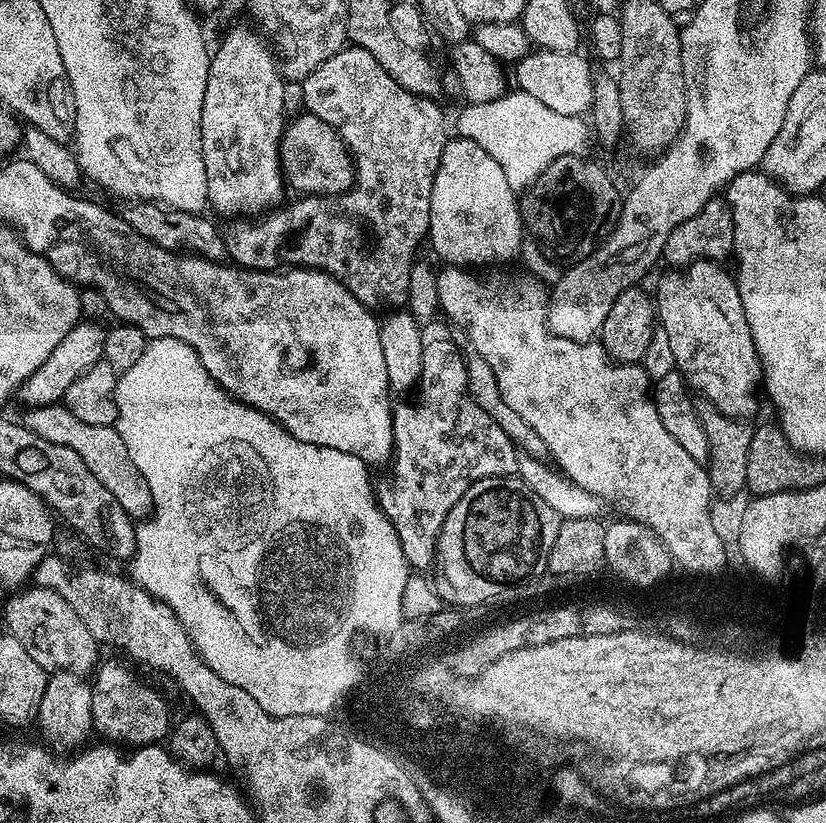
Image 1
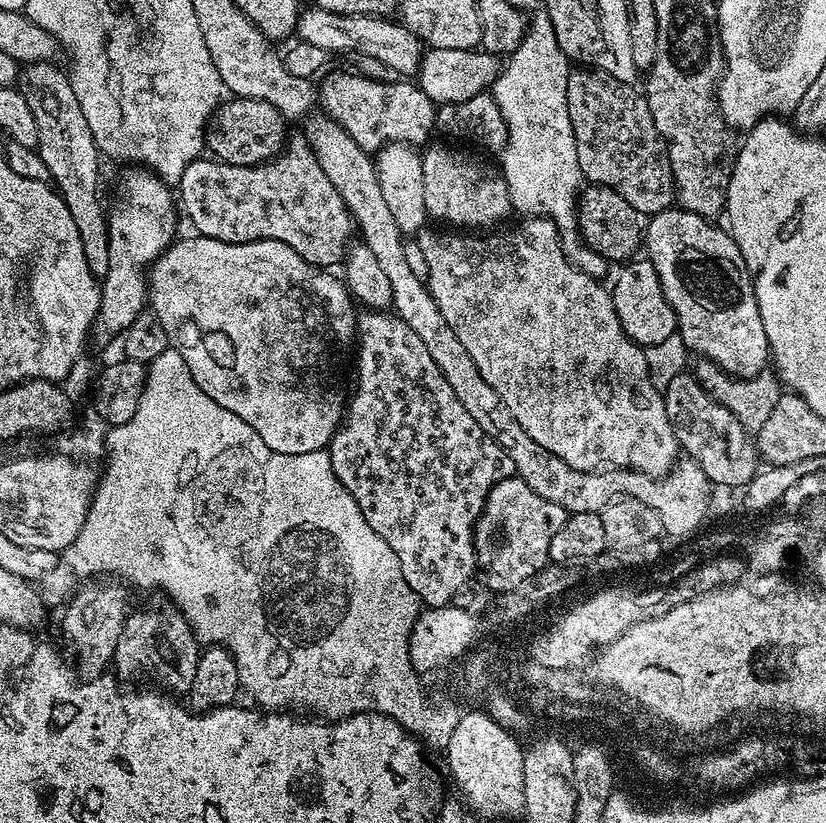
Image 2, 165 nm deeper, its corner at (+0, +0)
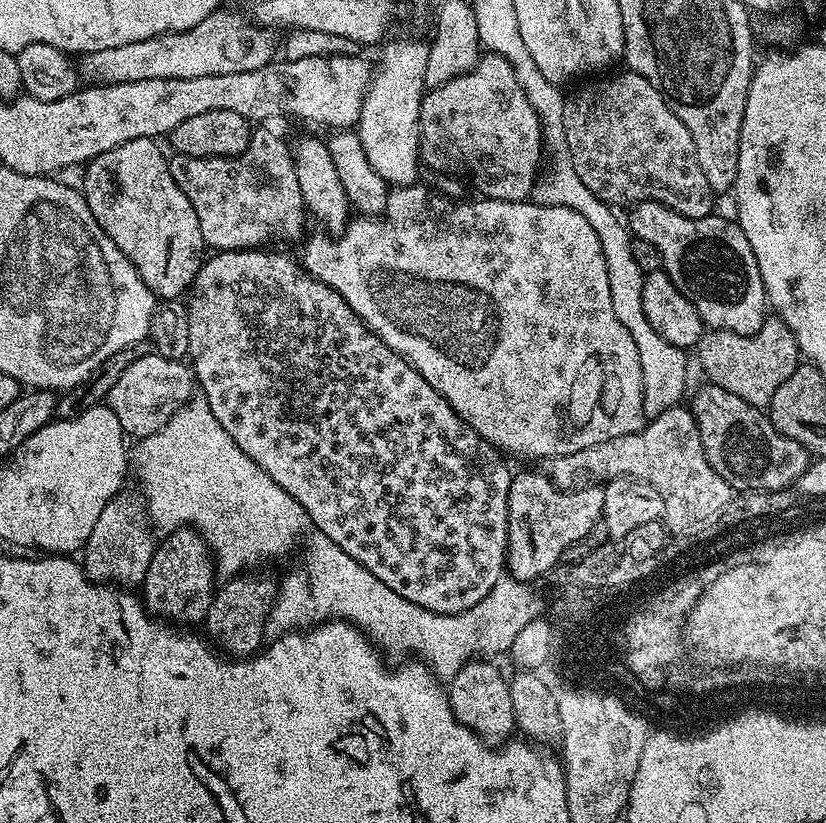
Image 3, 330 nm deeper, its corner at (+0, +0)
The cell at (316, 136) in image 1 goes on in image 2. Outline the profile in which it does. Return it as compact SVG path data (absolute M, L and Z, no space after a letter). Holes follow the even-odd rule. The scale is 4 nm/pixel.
M228 98L212 114L206 129L206 148L221 164L254 166L267 164L280 155L286 144L284 115L270 102Z

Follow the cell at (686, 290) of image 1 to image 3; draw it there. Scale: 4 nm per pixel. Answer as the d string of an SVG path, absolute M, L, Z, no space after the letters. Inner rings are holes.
M652 200L635 205L631 212L631 235L635 239L650 242L659 250L663 271L668 273L674 286L678 286L678 290L682 290L682 294L686 294L686 298L694 302L698 314L709 329L749 336L764 325L766 319L764 308L769 307L769 302L764 291L762 274L758 270L758 258L754 258L754 250L735 219L723 220L719 214L713 214L691 220L670 210L666 205L656 204Z

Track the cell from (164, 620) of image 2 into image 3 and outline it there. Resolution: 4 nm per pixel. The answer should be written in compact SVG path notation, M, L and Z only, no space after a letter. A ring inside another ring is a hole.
M191 526L171 529L165 536L168 537L157 543L150 566L146 569L142 585L143 603L149 613L173 625L203 625L218 587L218 573L213 557L200 533Z

